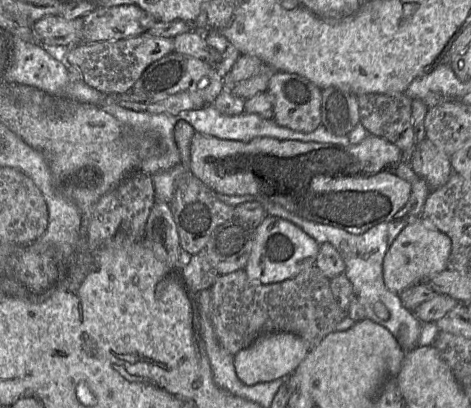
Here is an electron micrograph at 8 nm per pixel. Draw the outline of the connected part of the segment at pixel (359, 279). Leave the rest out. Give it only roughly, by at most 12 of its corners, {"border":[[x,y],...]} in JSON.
{"border":[[216,195],[233,207],[258,201],[319,245],[332,244],[368,307],[389,305],[383,281],[389,222],[356,235],[301,218],[269,199]]}

